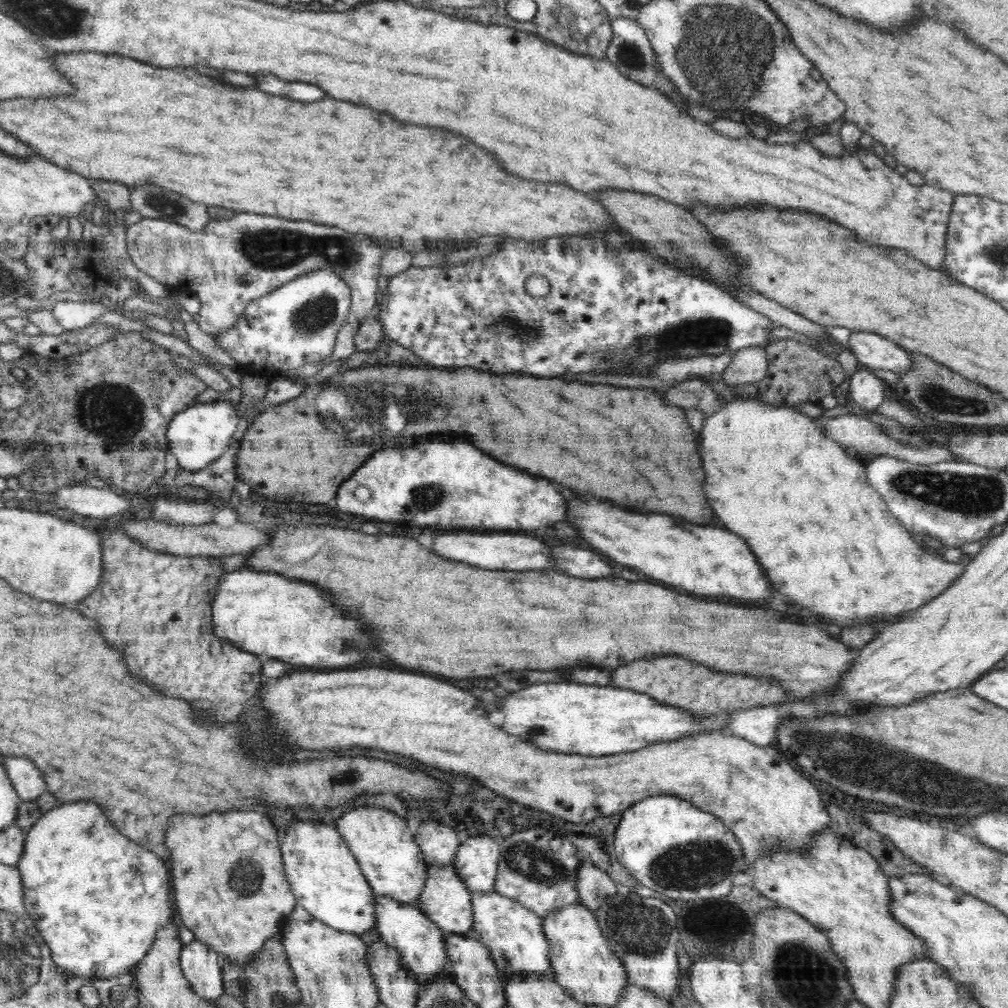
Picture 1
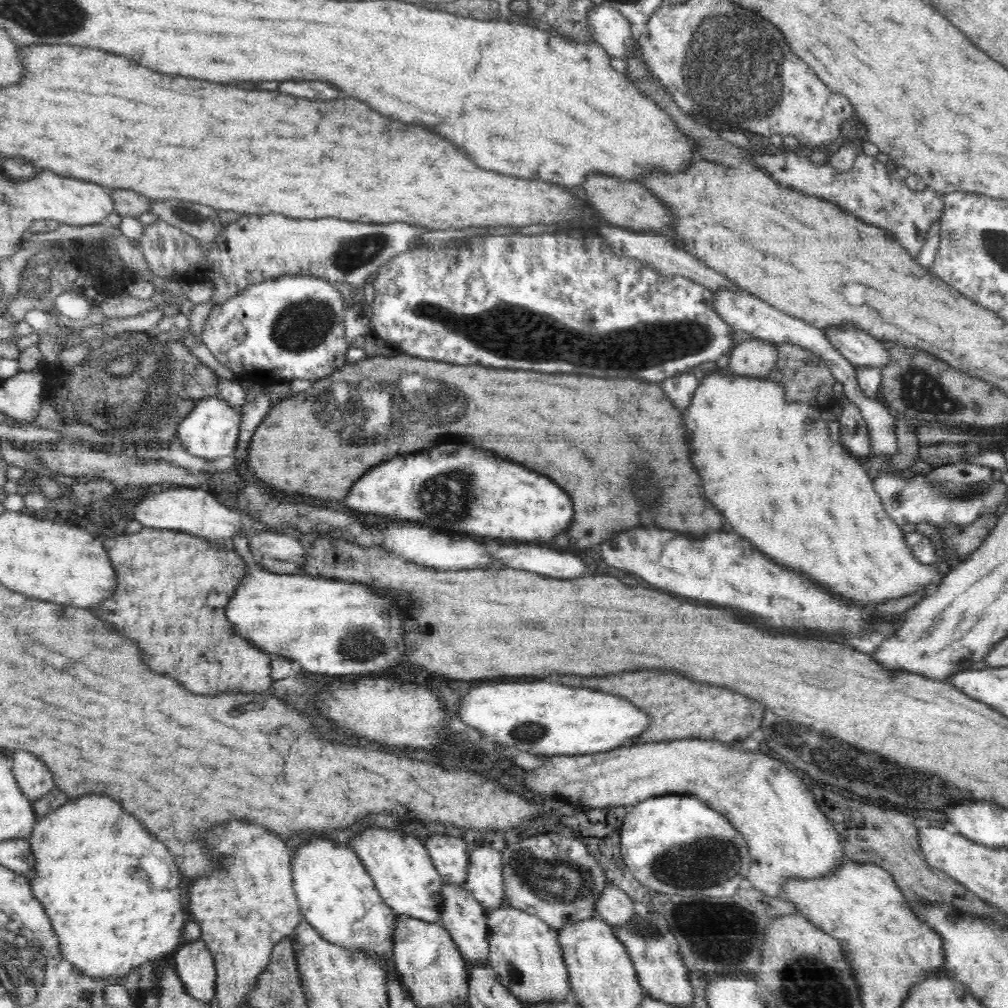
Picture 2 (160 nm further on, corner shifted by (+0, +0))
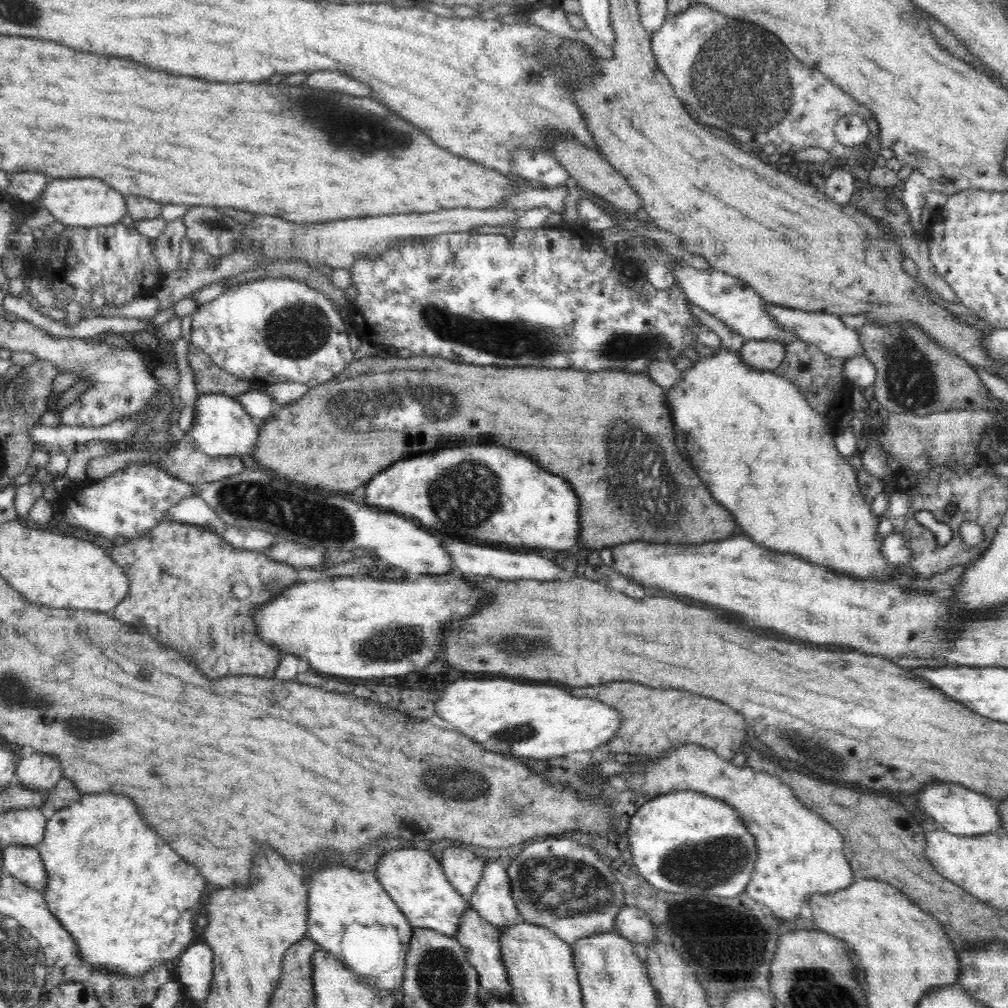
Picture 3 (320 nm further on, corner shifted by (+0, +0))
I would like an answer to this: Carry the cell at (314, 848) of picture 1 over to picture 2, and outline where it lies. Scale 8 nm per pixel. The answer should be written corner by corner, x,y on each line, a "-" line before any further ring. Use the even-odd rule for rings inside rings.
318,840
316,844
302,846
292,864
293,887
300,911
305,921
311,924
324,940
342,948
361,949
370,958
393,958
392,942
398,915
394,915
393,910
383,902
374,879
368,874
354,850
336,846
330,840
-
378,904
384,906
382,926
358,926
358,922
362,922
366,914

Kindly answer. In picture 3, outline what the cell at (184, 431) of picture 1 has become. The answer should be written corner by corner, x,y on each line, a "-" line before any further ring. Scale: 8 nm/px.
224,393
199,395
195,402
194,422
188,435
192,437
196,449
211,457
250,454
256,446
260,430
252,418
235,397

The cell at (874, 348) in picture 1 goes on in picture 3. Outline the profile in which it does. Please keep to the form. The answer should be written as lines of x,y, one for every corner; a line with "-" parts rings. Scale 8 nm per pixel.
766,303
766,313
781,326
784,330
795,334
803,342
815,345
820,351
829,354
834,358
851,359
853,356
863,354
862,345
856,329
848,328
840,317
834,314
820,314
805,312
804,310
793,310

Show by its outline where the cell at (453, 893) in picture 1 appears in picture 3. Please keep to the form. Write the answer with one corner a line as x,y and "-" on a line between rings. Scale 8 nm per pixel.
470,906
469,909
462,914
460,928
456,930
455,937
467,951
469,963
477,970
481,992
484,995
491,994
491,998
512,1000
510,994
512,987
510,987
510,983
508,983
508,971
506,971
506,967
504,967
504,963
502,963
502,957
500,957
500,936
501,929
490,924
487,920
484,920
478,914
478,911
472,909
472,906

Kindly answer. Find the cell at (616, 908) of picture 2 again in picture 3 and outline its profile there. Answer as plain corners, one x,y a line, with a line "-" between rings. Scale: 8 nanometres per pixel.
626,905
616,916
616,932
629,941
650,948
657,938
652,923
653,920
643,910

